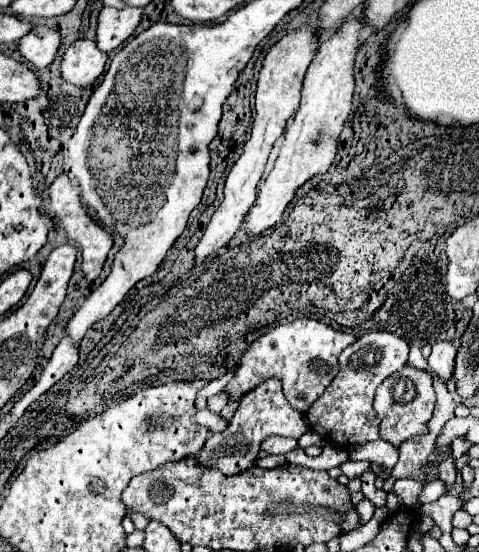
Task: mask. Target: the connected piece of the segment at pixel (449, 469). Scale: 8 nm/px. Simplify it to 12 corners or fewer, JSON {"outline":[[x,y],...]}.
{"outline":[[449,456],[439,464],[439,478],[447,490],[455,482],[455,458]]}

